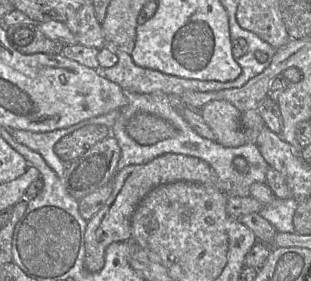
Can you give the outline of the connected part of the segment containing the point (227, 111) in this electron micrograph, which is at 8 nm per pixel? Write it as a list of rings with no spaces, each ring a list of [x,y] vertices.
[[[215,100],[207,103],[199,111],[215,134],[217,143],[225,147],[239,147],[247,143],[242,127],[242,113],[231,103]]]

